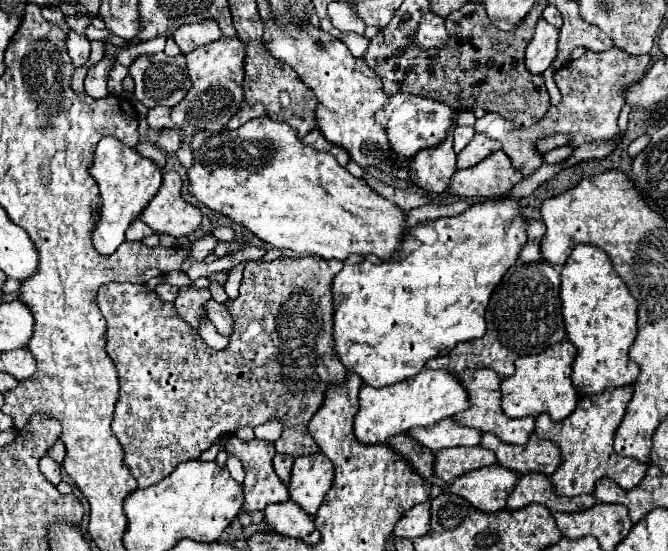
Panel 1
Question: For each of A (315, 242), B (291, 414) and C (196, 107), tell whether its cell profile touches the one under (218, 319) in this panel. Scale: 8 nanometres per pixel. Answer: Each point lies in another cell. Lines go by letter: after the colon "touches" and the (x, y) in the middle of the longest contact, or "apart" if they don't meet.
A: apart
B: touches (231, 318)
C: apart

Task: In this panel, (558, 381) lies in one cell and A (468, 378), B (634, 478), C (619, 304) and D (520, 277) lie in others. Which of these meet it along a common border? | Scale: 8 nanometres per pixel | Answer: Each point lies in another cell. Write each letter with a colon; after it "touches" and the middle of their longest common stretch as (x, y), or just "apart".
A: touches (504, 412)
B: touches (558, 420)
C: touches (571, 366)
D: touches (529, 355)

